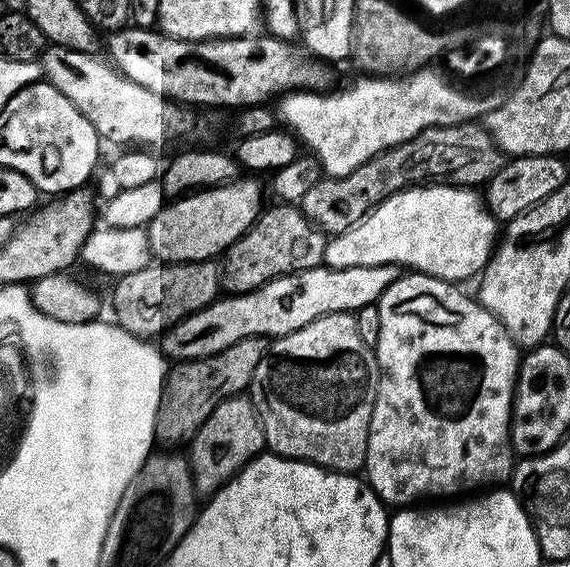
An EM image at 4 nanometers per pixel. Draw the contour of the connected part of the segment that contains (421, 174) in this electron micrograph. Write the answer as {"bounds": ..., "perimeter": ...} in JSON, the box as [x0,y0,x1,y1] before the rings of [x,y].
{"bounds":[297,124,504,235],"perimeter":[[[482,124],[433,125],[413,139],[375,154],[344,177],[321,176],[297,207],[325,235],[336,235],[349,231],[394,193],[429,185],[483,187],[504,164],[503,150]]]}

